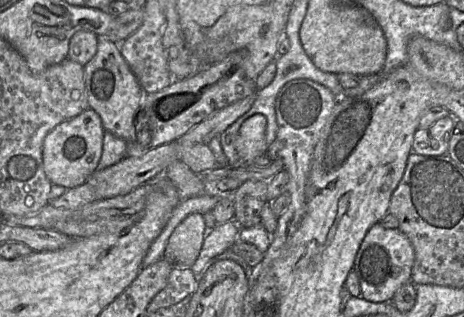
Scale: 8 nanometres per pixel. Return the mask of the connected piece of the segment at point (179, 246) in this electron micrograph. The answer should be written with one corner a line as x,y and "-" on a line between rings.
202,214
188,215
168,239
163,259
174,268
191,268
208,231

